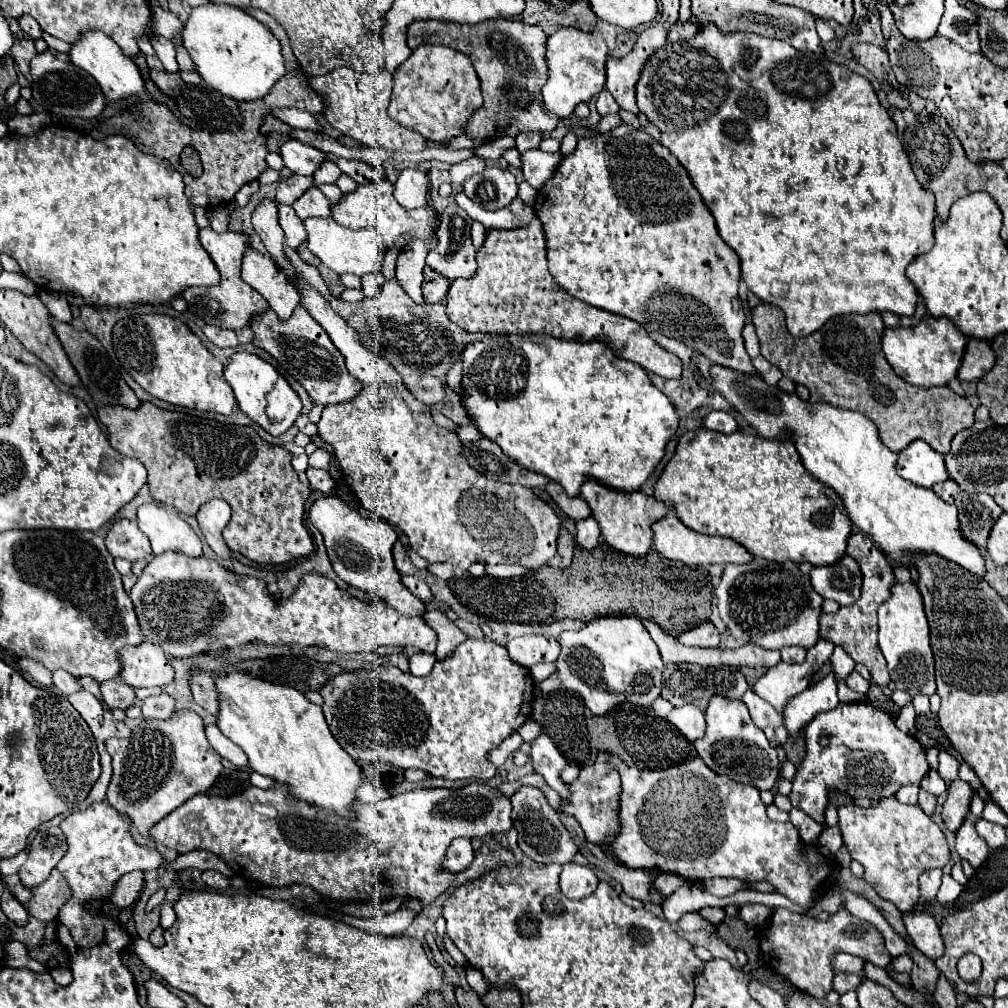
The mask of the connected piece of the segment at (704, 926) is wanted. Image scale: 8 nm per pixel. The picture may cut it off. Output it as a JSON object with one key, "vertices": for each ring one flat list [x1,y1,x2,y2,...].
{"vertices":[[689,912,685,914,681,920,679,920,679,928,685,930,685,932,697,932,697,930,703,930,707,934,715,934,719,930,717,924,705,920,699,912]]}

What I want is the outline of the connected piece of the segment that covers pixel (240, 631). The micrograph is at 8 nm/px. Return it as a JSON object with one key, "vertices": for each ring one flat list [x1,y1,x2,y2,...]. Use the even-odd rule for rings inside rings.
{"vertices":[[161,554,155,556,143,574,139,576,137,584,129,592,135,614,139,618,139,626,143,636,159,646,165,654,187,658,203,654,205,650,221,650,221,648,239,648,247,642,265,642,265,644,293,644,293,646,321,646,333,652,351,654,351,626,359,626,359,634,363,634,363,652,373,652,377,646,405,646,419,652,435,652,437,648,437,634,431,630,423,618,403,618,397,610,387,606,385,602,365,604,351,594,339,590,333,580,327,580,319,574,305,574,299,582,295,594,285,600,277,602,269,596,267,586,249,576,239,576,215,560,205,556,189,558,183,554]]}

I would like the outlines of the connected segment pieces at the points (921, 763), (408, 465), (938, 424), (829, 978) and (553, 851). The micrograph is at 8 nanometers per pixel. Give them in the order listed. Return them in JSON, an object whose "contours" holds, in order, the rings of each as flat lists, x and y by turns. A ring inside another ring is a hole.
{"contours":[[[867,702,839,704,827,714,817,714,805,726,805,746,807,756,801,768,797,768,789,798,793,806,805,810,821,824,824,824,826,807,823,796,831,790,847,792,853,798,871,798,873,802,879,802,881,798,893,796,901,786,921,784,923,776,929,772,925,748,913,736,901,732,891,714],[821,734,827,734,829,738,827,748,819,746]],[[263,200,261,206,253,212,253,228,261,236,265,248,269,250,275,264,289,276,299,288,301,302,309,310,309,314,323,326,329,334,331,342,345,356,345,364,349,374,361,382,361,392,343,404,325,406,317,436,333,446,337,456,337,464,341,466,343,478,353,488,355,496,371,514,387,520,389,524,401,528,409,538,409,546,427,562,451,562,459,570,467,570,473,562,481,564,521,564,531,570,547,564,557,554,557,538,561,530,561,520,555,510,537,498,531,488,523,488,519,484,503,484,481,476,473,470,463,456,461,440,455,432,449,432,435,424,431,408,419,402,413,392,403,384,401,374,395,366,375,356,361,342,359,334,329,306,329,302,307,282,303,282,301,274,285,256,285,234,279,226,277,204,271,200]],[[761,302,751,310,751,316,761,340,761,356,775,364,783,376,807,386,811,392,809,402,825,400,865,414,877,424,883,444,893,452,905,450,915,440,925,440,939,454,947,454,953,436,975,422,975,410,967,398,957,396,951,388,923,390,903,382,893,372,881,348,885,324,879,314,839,316,805,338,795,338,787,332,783,310,773,304]],[[839,906,839,910,831,914,827,922,789,912,785,908,775,908,771,926,761,932,761,952,765,962,785,976,795,988,811,994,817,1000,825,1000,825,996,833,990,835,970,831,962,841,952,841,948,843,952,863,956,881,968,887,968,891,962,891,954,887,952,879,930,873,924,853,916,845,906]],[[521,786,513,796,511,796,511,808,513,808,513,826,519,832,519,848,533,858,535,862,541,864,567,864,573,860,577,854,577,846,571,842,571,836,567,834,565,826,561,824,559,816,555,810,551,810,547,798,543,796,541,790,531,788,531,786]]]}

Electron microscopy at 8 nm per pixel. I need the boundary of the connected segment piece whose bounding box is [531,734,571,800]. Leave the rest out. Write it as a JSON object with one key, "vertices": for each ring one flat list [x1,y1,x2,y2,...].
{"vertices":[[539,734,531,742,531,758,533,758,535,772,539,772,547,780,547,784,555,788,561,798,567,800,571,795,571,790,569,790,569,784,561,780,561,772,567,766,567,760,561,756,561,752,545,734]]}

